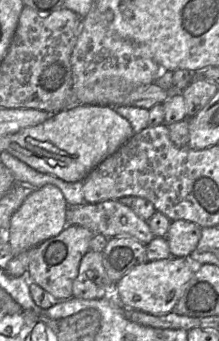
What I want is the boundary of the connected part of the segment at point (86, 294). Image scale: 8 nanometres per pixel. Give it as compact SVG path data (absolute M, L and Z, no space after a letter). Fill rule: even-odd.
M89 250L79 264L72 296L79 299L100 299L113 295L115 284L103 266L102 252Z

